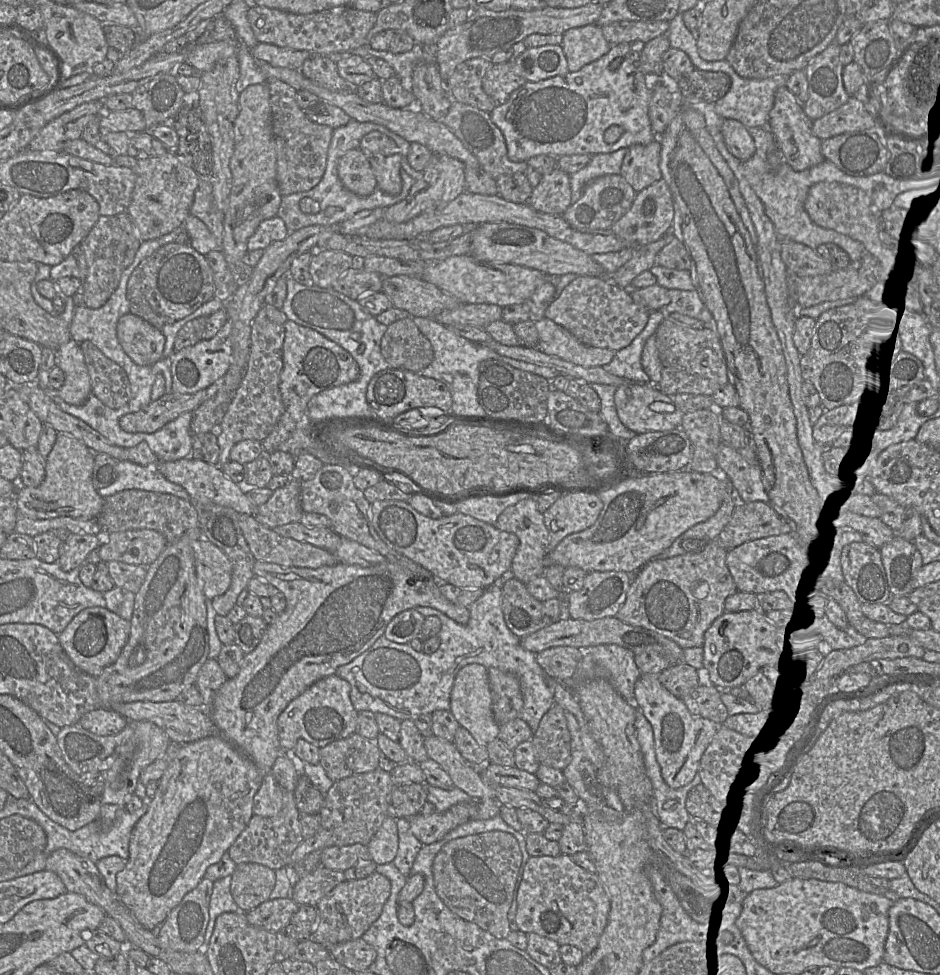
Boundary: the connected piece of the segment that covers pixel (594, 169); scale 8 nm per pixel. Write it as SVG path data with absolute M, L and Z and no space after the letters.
M621 148L611 153L599 153L591 157L583 169L570 176L571 202L575 203L581 196L587 183L600 176L620 174L623 159L629 148Z

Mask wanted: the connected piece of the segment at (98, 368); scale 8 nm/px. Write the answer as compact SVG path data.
M92 342L80 343L90 376L92 393L107 407L118 409L131 399L131 387L124 369L107 358Z

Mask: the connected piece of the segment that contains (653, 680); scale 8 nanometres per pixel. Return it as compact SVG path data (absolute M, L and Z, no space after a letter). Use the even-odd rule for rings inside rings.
M641 674L634 694L637 708L652 726L656 760L663 780L672 789L688 784L698 772L702 755L722 724L691 714L682 699L661 684L658 674Z

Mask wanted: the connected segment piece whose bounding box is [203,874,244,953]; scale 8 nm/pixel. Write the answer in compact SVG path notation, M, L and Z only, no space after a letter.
M232 874L214 881L209 903L209 922L203 942L203 950L205 953L207 953L217 917L226 912L244 913L236 904L231 894L231 880Z

